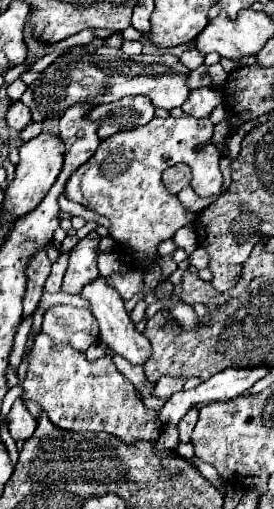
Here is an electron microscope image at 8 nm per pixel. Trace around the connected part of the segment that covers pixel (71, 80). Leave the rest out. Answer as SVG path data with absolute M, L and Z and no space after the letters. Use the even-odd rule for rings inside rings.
M79 46L69 48L51 66L47 66L39 74L39 78L33 84L29 84L29 88L21 96L21 102L31 110L33 122L43 122L47 118L61 118L65 110L75 104L97 106L103 102L121 100L125 96L147 96L155 108L171 110L175 106L181 106L189 96L189 88L185 84L187 72L189 68L185 68L173 54L171 54L171 72L161 70L153 72L151 56L145 54L127 56L123 54L121 48L109 46L99 46L95 52L87 52ZM105 56L117 56L117 60L105 60Z

